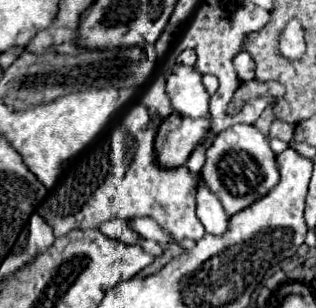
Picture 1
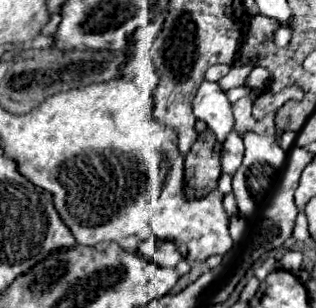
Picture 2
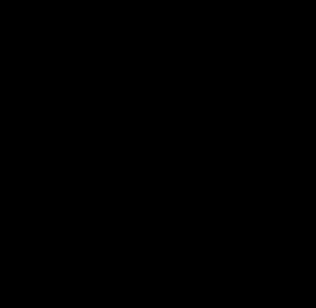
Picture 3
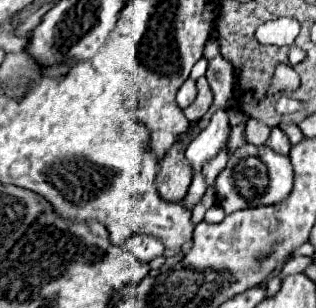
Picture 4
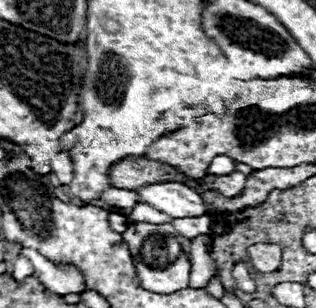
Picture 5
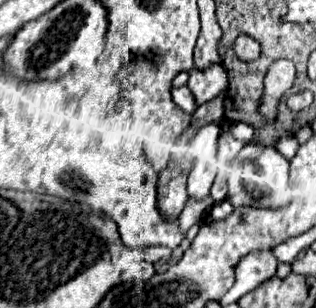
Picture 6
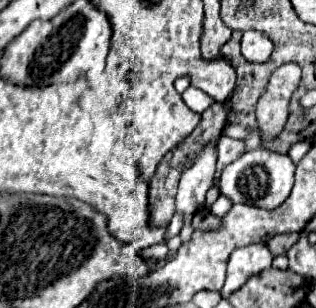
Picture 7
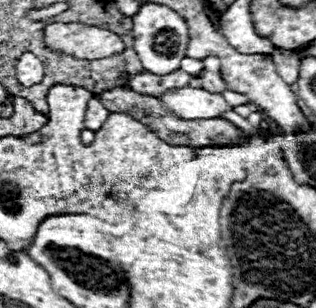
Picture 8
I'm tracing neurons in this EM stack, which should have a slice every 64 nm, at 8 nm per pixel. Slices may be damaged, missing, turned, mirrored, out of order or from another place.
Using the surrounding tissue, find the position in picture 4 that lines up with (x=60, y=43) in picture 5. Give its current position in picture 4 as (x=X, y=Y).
(x=25, y=219)

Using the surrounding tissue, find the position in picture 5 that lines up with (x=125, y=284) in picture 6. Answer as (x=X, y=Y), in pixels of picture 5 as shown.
(x=23, y=150)

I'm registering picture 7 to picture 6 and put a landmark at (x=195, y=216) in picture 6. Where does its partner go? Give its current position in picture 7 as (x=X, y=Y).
(x=189, y=215)

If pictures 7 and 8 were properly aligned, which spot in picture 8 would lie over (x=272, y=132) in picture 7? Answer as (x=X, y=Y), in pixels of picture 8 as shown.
(x=112, y=37)

